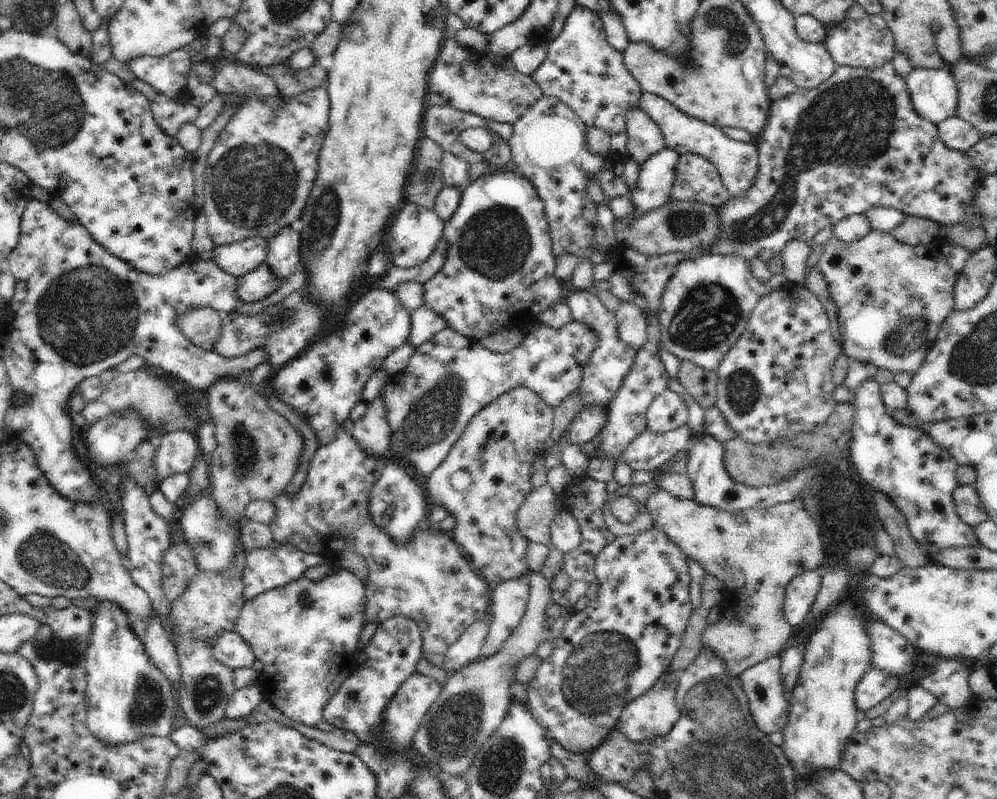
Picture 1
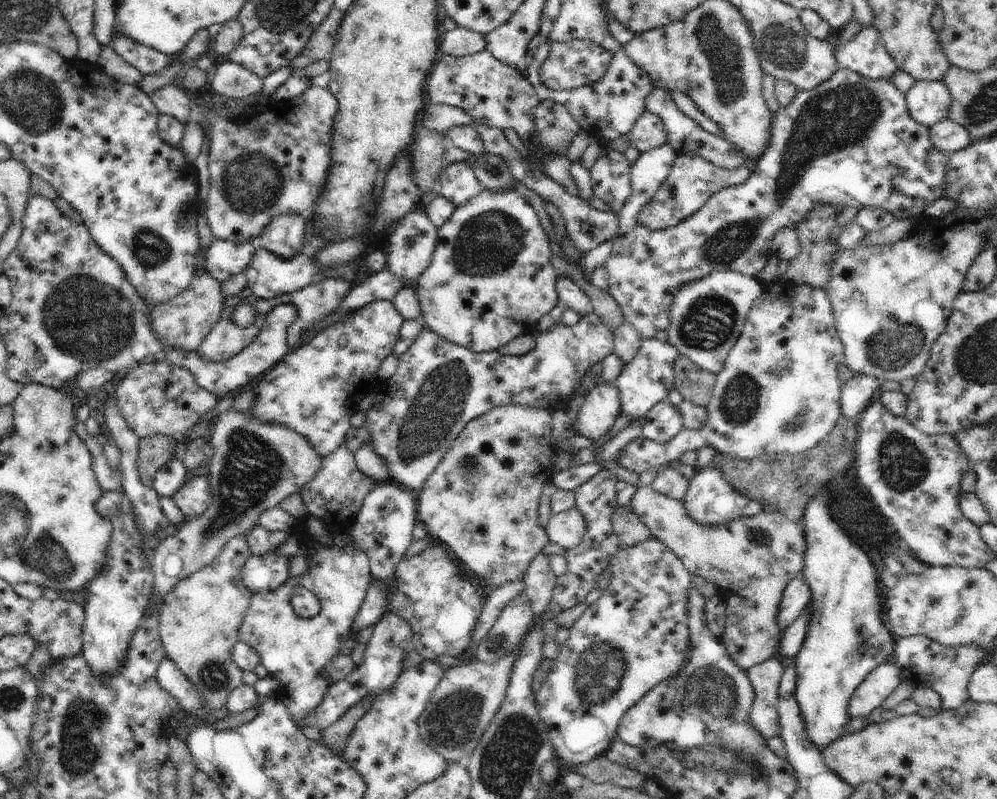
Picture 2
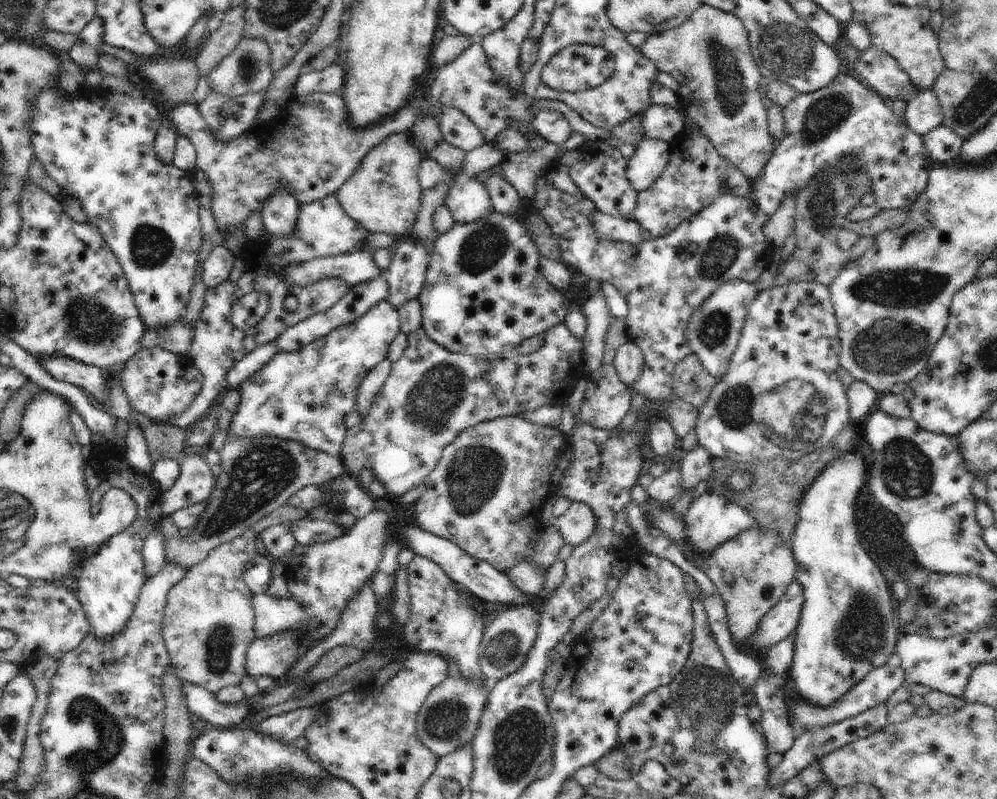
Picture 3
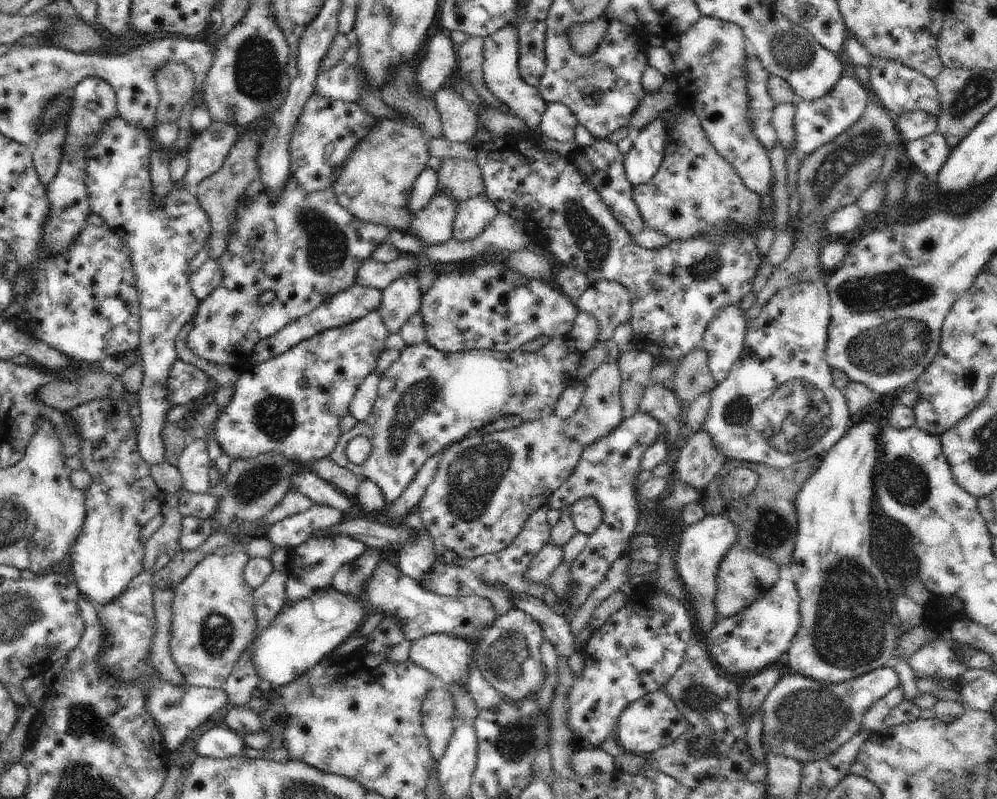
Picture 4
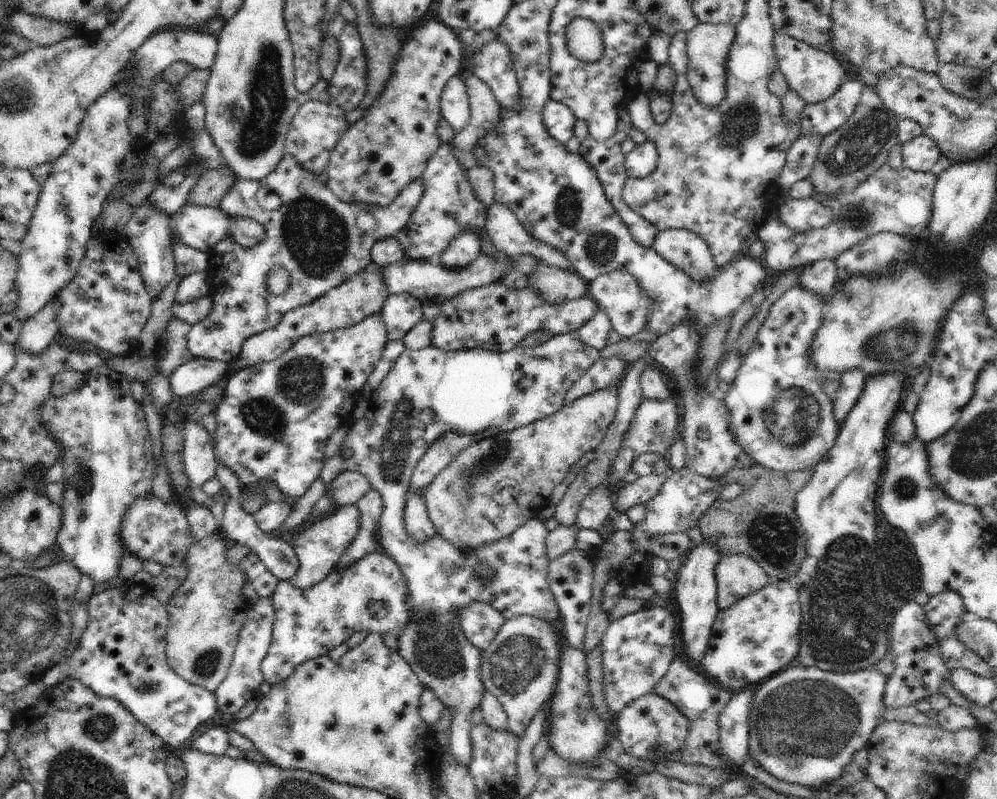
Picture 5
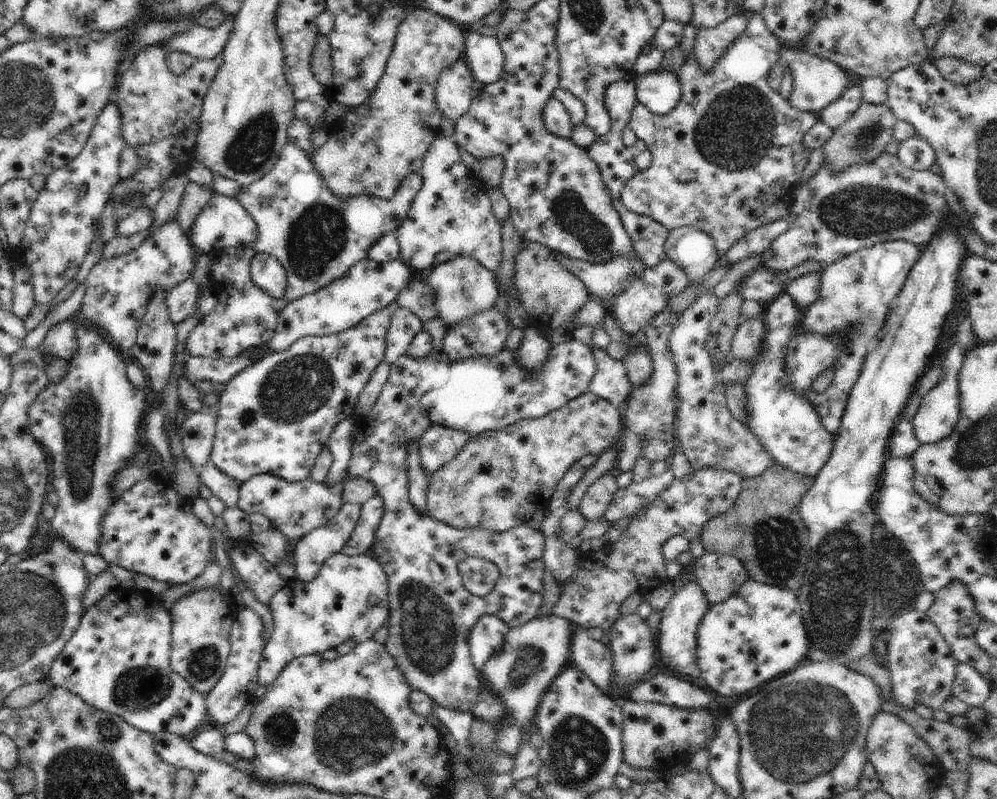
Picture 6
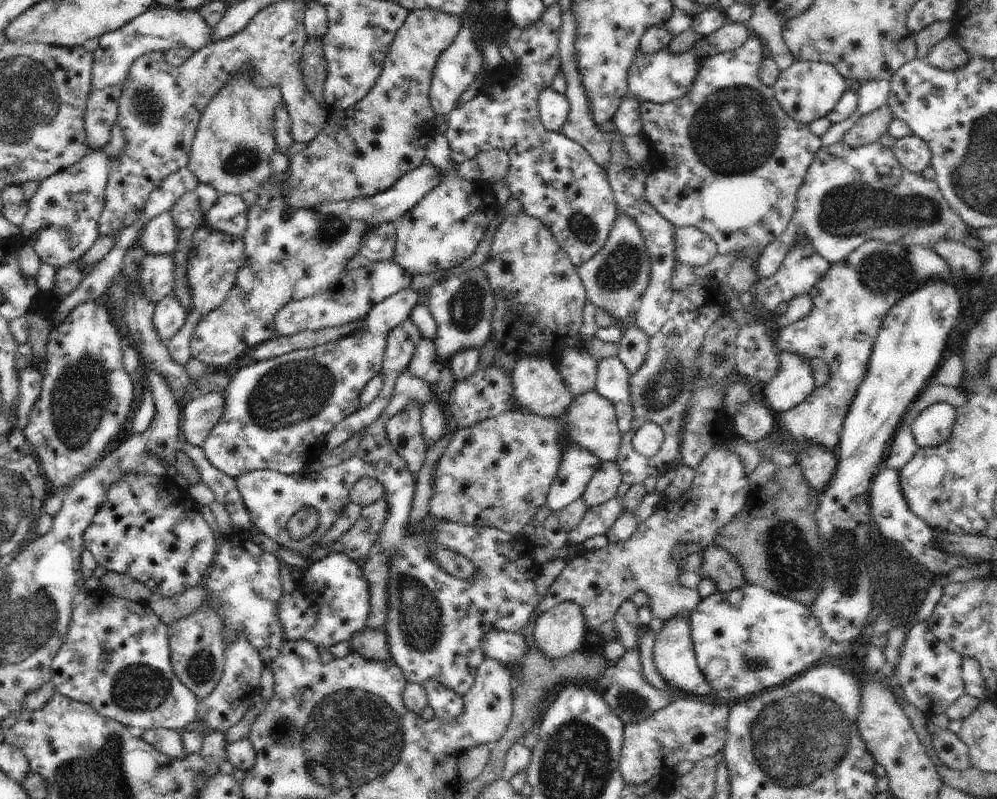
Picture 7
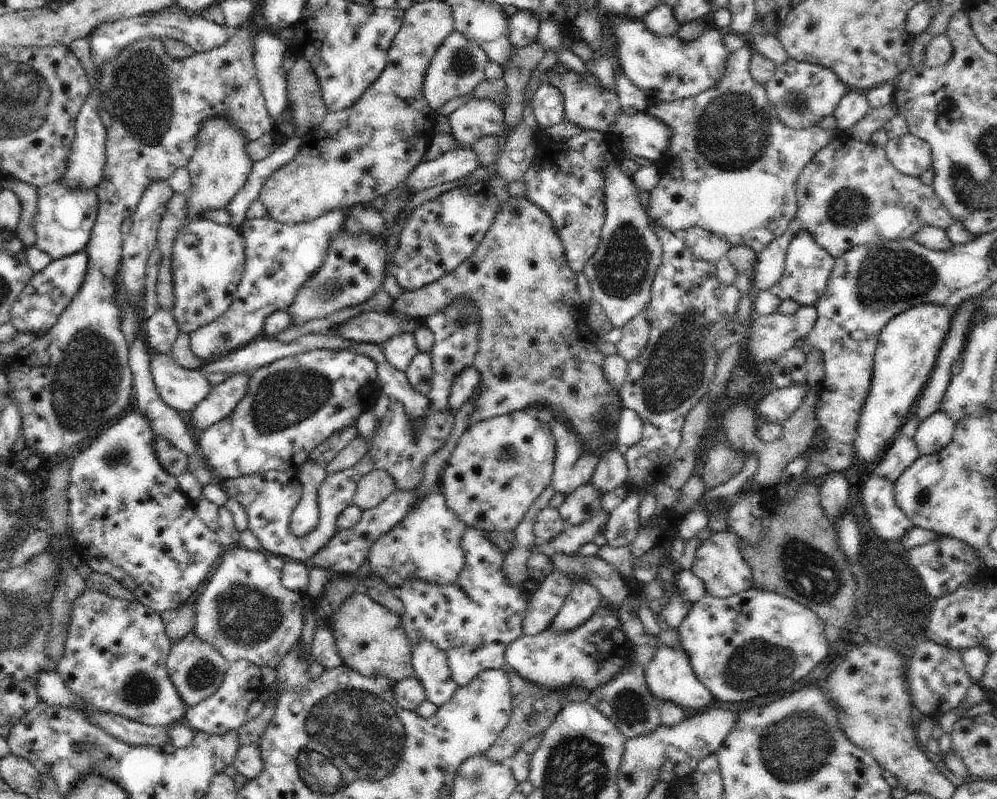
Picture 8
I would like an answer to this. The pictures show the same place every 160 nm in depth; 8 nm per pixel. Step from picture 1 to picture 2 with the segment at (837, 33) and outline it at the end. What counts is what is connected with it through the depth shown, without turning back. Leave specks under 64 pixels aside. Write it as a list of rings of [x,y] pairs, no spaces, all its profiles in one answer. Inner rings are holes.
[[[872,25],[862,29],[852,41],[840,44],[835,56],[840,67],[871,80],[891,81],[899,70],[886,51],[879,31]]]

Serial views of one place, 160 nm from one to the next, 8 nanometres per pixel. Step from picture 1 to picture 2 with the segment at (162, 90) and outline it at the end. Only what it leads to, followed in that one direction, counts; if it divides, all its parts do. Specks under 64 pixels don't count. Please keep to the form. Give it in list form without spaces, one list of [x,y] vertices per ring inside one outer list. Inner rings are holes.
[[[124,36],[113,38],[112,48],[116,54],[133,68],[136,68],[143,76],[160,72],[174,60],[174,56],[160,53]]]

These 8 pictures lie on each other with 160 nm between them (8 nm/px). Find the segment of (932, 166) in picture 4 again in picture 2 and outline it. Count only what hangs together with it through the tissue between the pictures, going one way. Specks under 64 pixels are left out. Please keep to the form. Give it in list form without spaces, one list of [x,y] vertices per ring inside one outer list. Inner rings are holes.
[[[949,119],[930,127],[929,132],[932,145],[948,156],[966,149],[973,142],[970,134],[960,124]]]

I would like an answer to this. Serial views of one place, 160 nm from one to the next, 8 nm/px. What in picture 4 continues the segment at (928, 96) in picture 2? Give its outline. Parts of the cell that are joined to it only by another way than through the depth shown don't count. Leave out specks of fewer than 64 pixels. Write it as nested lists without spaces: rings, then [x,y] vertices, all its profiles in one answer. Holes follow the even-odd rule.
[[[916,110],[896,118],[895,122],[901,145],[913,142],[928,134],[933,134],[937,130],[938,117],[934,114],[928,114],[924,110]]]

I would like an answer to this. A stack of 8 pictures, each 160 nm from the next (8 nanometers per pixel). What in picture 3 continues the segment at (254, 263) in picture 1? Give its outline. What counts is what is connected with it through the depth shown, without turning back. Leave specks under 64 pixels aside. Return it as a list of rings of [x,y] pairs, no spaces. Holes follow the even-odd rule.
[[[217,243],[212,248],[208,259],[205,260],[202,267],[202,282],[207,288],[216,288],[220,286],[230,277],[234,269],[236,256],[232,250],[228,250],[226,246]]]

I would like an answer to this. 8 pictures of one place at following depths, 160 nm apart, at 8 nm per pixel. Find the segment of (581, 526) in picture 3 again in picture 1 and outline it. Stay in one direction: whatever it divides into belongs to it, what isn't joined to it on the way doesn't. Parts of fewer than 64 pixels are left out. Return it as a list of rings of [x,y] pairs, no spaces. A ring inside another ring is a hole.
[[[560,510],[550,523],[552,544],[564,554],[578,548],[582,542],[581,528],[577,518],[568,510]]]

